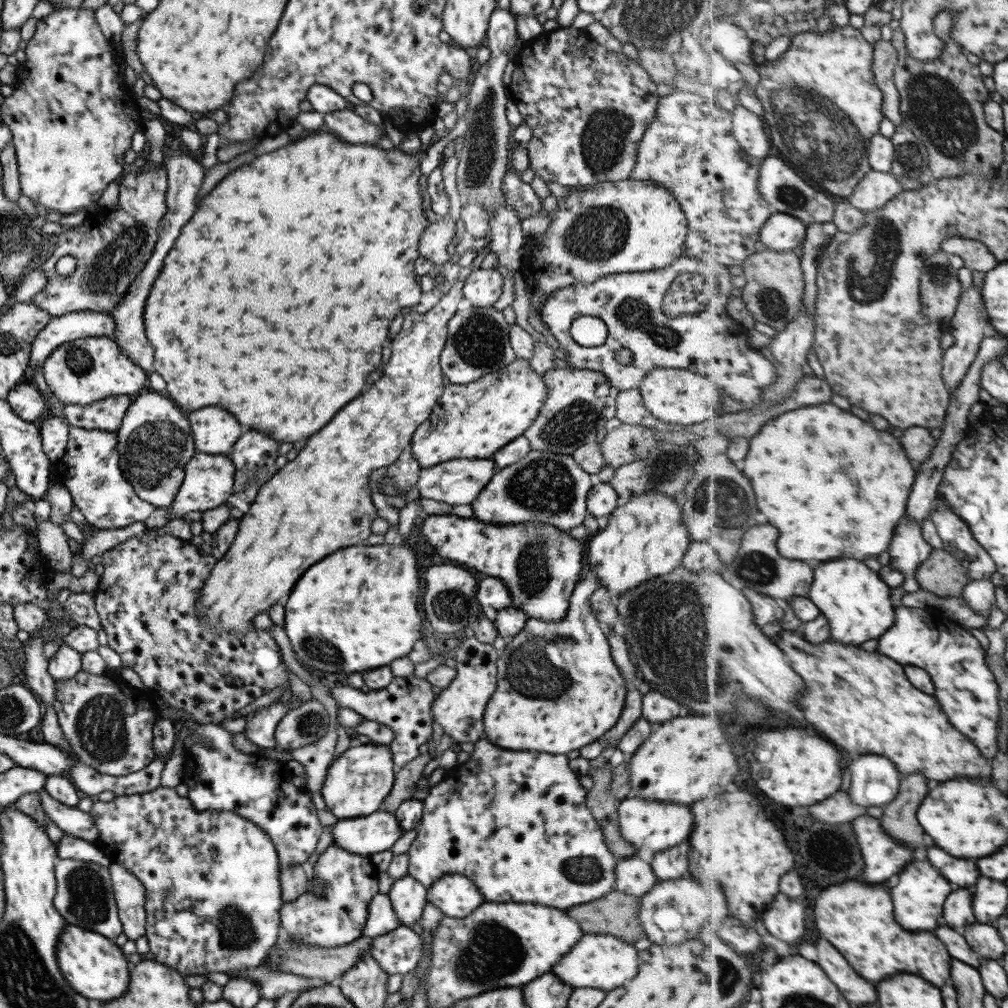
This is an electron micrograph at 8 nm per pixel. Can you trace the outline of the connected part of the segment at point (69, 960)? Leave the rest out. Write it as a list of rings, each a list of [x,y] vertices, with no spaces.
[[[67,924],[63,928],[57,946],[58,964],[70,986],[84,998],[110,1002],[114,998],[120,998],[128,990],[130,982],[128,960],[122,956],[122,949],[112,942],[114,941],[100,933],[88,932],[88,929],[72,924]]]

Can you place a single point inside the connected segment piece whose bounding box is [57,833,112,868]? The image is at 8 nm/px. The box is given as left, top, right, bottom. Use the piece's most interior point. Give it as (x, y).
(69, 847)

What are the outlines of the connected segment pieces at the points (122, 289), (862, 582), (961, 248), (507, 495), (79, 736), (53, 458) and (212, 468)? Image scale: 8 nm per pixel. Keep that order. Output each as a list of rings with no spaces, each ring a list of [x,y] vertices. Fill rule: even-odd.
[[[141,170],[122,176],[118,184],[116,207],[104,207],[95,214],[90,213],[83,223],[68,227],[68,231],[62,231],[53,240],[53,249],[42,264],[47,285],[32,300],[36,308],[52,317],[72,312],[112,314],[126,298],[128,288],[140,276],[153,253],[160,221],[167,213],[167,175],[165,171],[152,174]],[[70,254],[77,258],[76,270],[69,276],[60,276],[55,268],[57,260]]]
[[[834,560],[822,564],[816,570],[816,584],[810,594],[814,602],[821,608],[832,625],[832,639],[844,644],[864,644],[868,640],[882,638],[894,624],[896,624],[898,608],[892,600],[892,587],[886,580],[882,580],[880,572],[876,572],[862,560]]]
[[[953,236],[944,242],[943,250],[958,254],[965,261],[966,267],[987,274],[1002,263],[987,244],[970,238]]]
[[[532,450],[520,462],[494,474],[471,504],[473,517],[497,525],[540,521],[568,532],[583,524],[588,514],[587,494],[594,483],[592,475],[573,459],[573,455]]]
[[[78,671],[71,679],[55,680],[53,704],[60,728],[78,760],[100,774],[126,776],[154,760],[153,728],[160,714],[138,708],[136,690],[120,677]]]
[[[51,417],[43,421],[40,429],[43,451],[51,462],[59,464],[60,459],[65,455],[69,427],[70,425],[64,417]]]
[[[196,451],[192,460],[184,466],[186,478],[182,488],[176,494],[175,499],[169,506],[171,514],[184,516],[188,512],[204,512],[217,506],[227,504],[228,497],[232,494],[234,486],[234,464],[226,456],[214,456],[214,454]]]

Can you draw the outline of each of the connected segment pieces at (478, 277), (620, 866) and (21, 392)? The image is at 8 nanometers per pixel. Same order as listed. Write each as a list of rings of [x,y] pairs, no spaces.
[[[496,268],[473,271],[464,282],[463,298],[478,308],[493,307],[502,294],[503,277]]]
[[[636,855],[618,858],[615,870],[616,888],[630,896],[644,896],[659,881],[650,864]]]
[[[22,381],[12,387],[6,401],[18,417],[33,423],[46,408],[47,400],[33,383]]]

